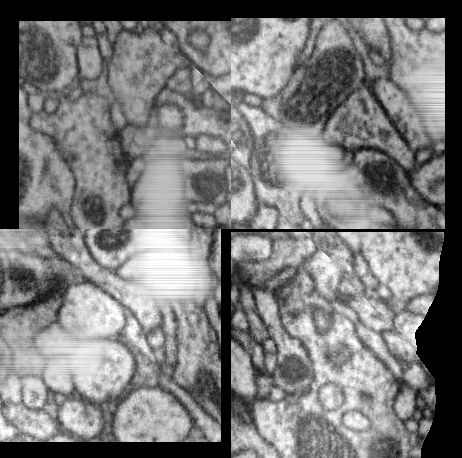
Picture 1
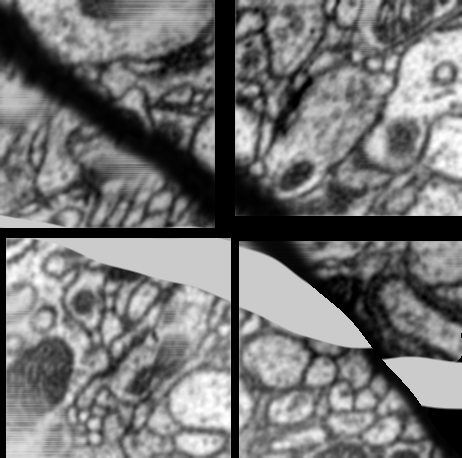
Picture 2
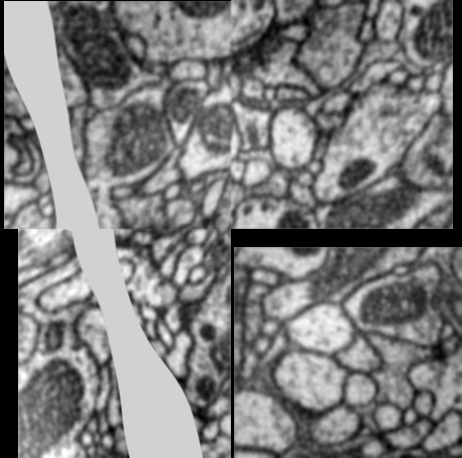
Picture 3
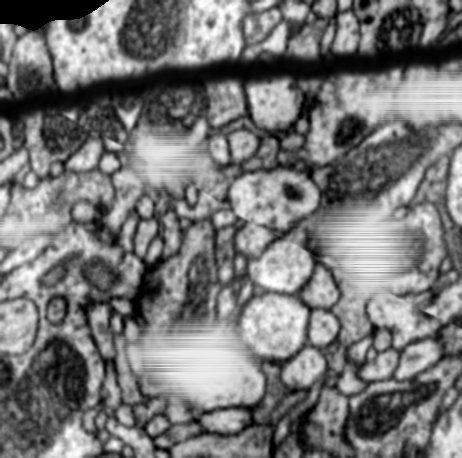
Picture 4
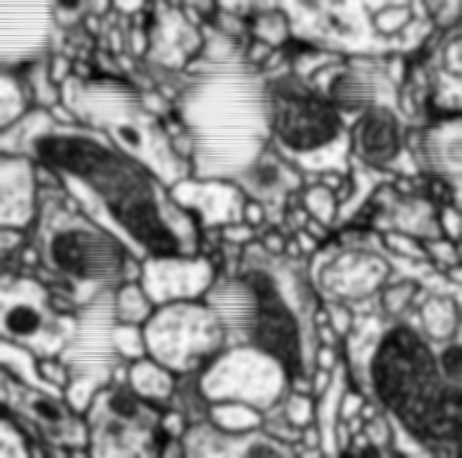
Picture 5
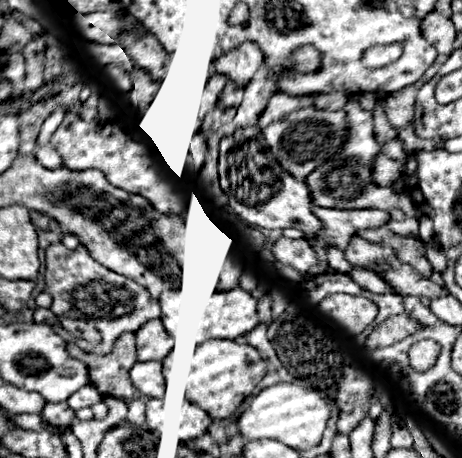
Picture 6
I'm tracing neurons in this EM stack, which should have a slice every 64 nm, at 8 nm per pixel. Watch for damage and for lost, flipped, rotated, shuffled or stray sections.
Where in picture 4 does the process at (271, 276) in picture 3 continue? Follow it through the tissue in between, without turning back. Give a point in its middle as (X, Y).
(226, 218)

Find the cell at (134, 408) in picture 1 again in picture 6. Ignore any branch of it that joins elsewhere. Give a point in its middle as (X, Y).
(290, 413)

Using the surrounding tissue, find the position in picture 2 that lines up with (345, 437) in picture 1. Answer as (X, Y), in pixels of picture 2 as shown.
(17, 364)

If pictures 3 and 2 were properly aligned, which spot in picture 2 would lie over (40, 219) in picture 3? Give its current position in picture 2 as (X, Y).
(28, 164)

